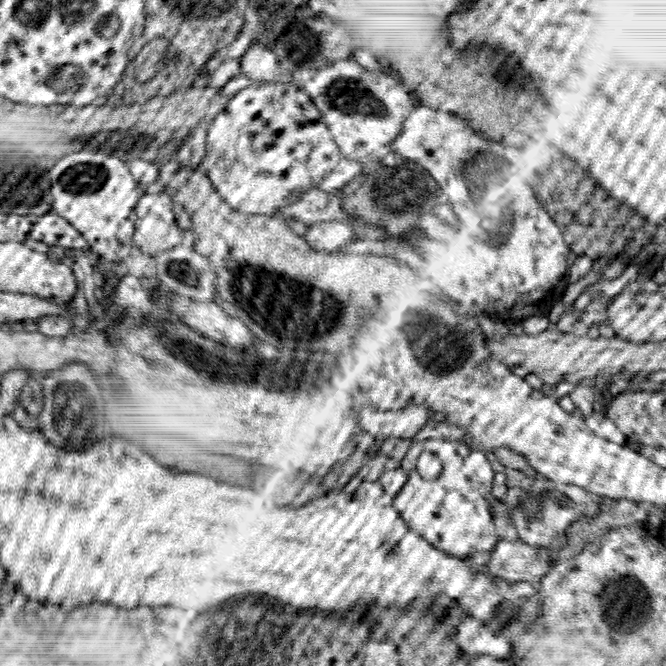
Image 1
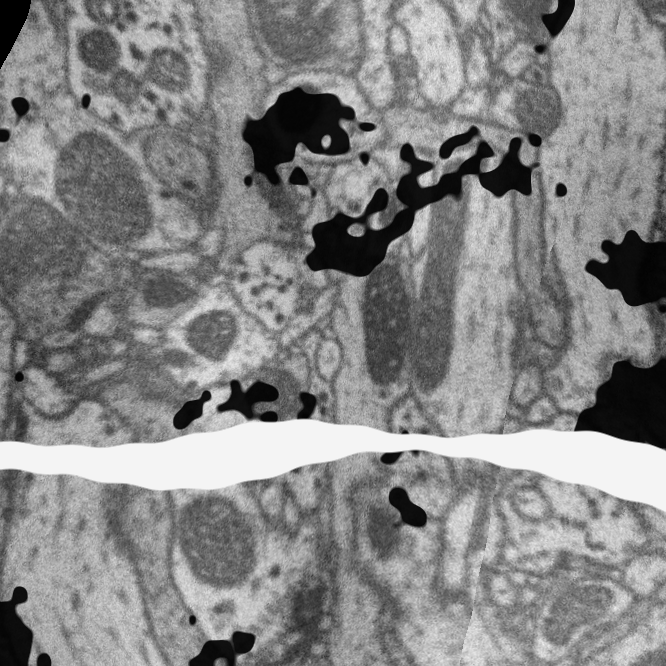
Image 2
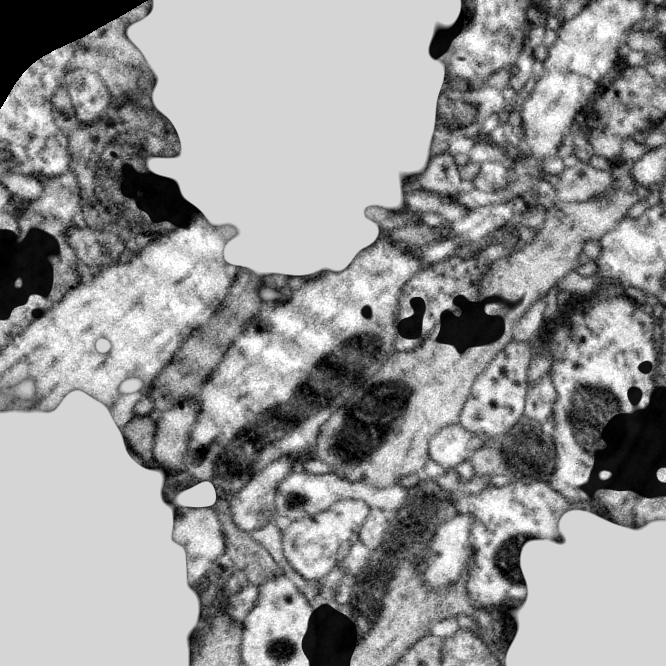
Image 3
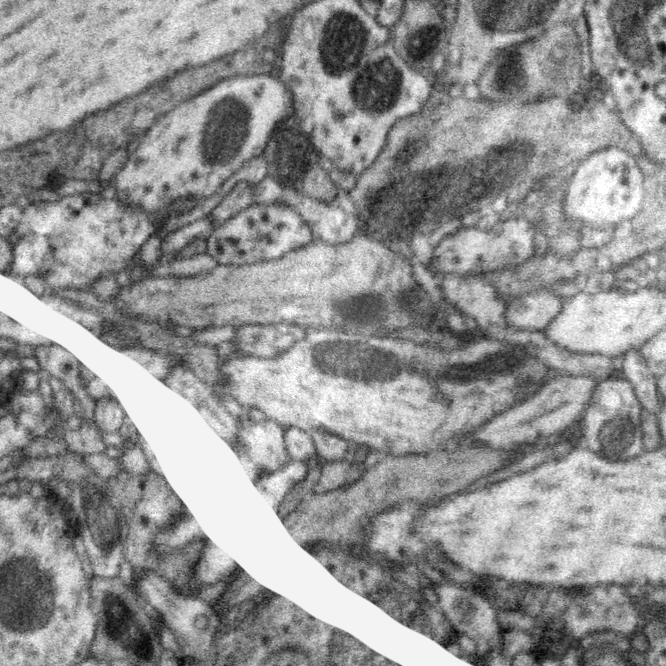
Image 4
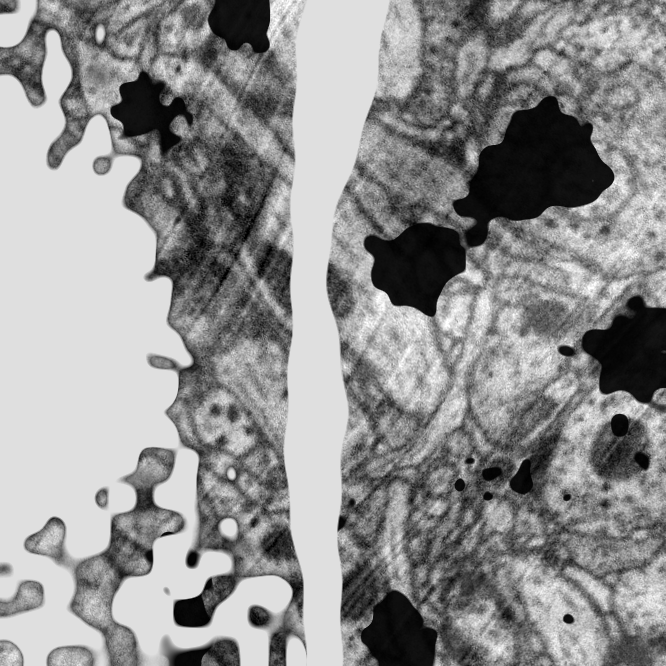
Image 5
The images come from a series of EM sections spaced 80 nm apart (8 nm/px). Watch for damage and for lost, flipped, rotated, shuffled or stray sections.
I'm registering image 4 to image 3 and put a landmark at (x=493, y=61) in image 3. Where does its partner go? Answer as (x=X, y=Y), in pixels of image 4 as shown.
(x=26, y=510)

